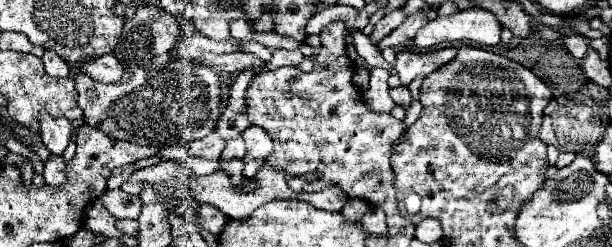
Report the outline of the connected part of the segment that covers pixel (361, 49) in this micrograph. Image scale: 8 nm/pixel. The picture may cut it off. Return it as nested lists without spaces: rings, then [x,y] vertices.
[[[355,31],[355,33],[353,33],[353,43],[355,43],[355,47],[357,47],[359,57],[363,57],[363,61],[367,63],[367,67],[371,67],[371,69],[383,67],[383,69],[389,71],[389,75],[395,73],[393,67],[383,59],[381,51],[379,51],[375,45],[371,45],[371,39],[369,39],[367,35],[363,35],[361,31]]]

